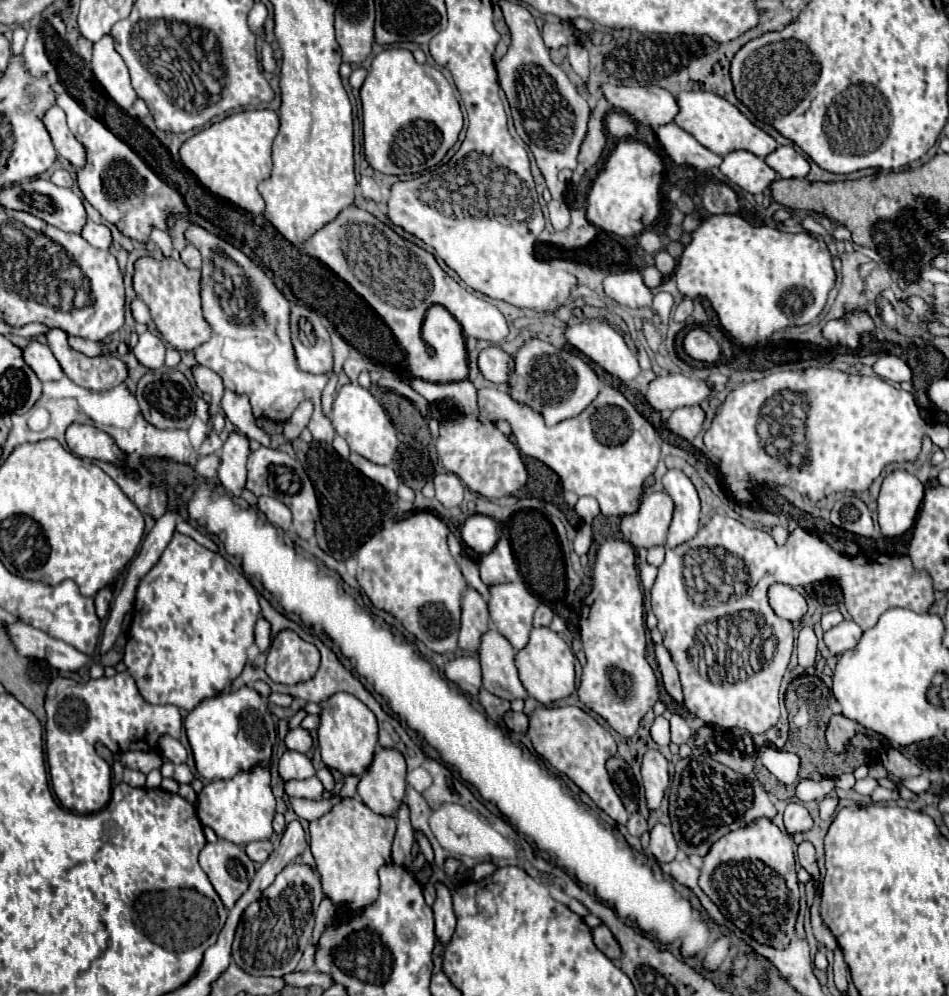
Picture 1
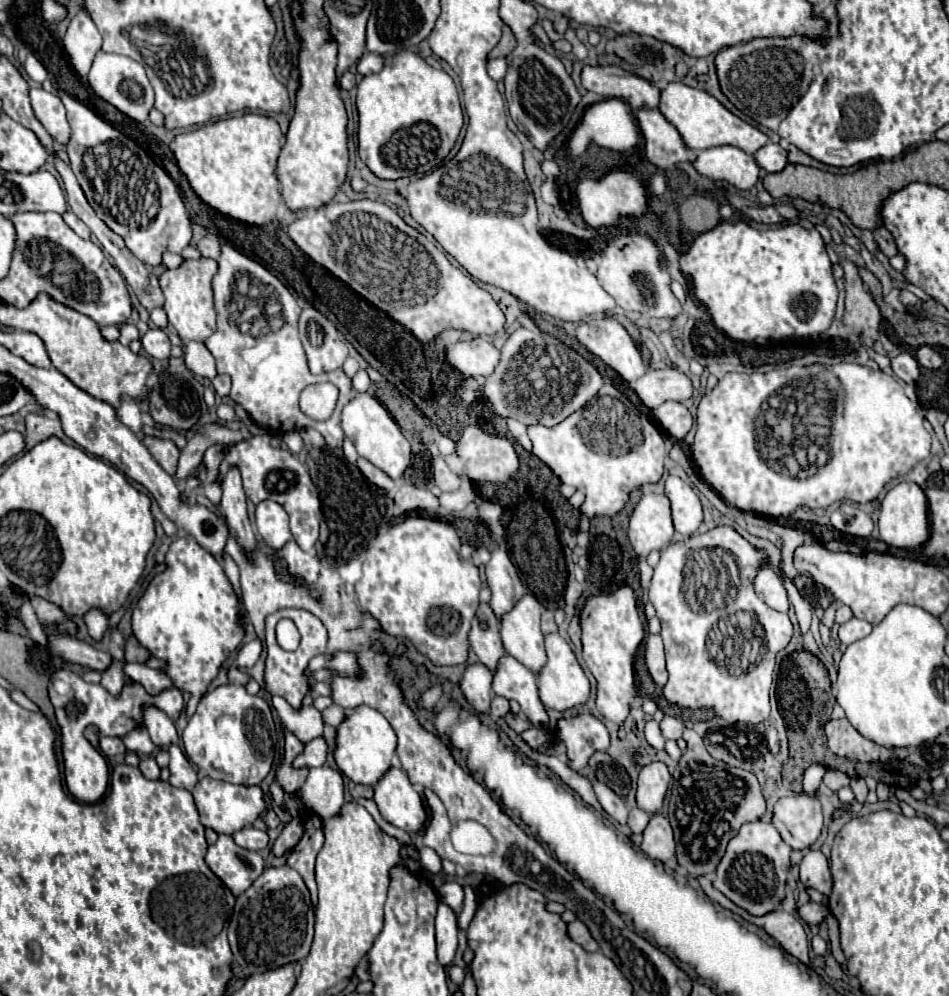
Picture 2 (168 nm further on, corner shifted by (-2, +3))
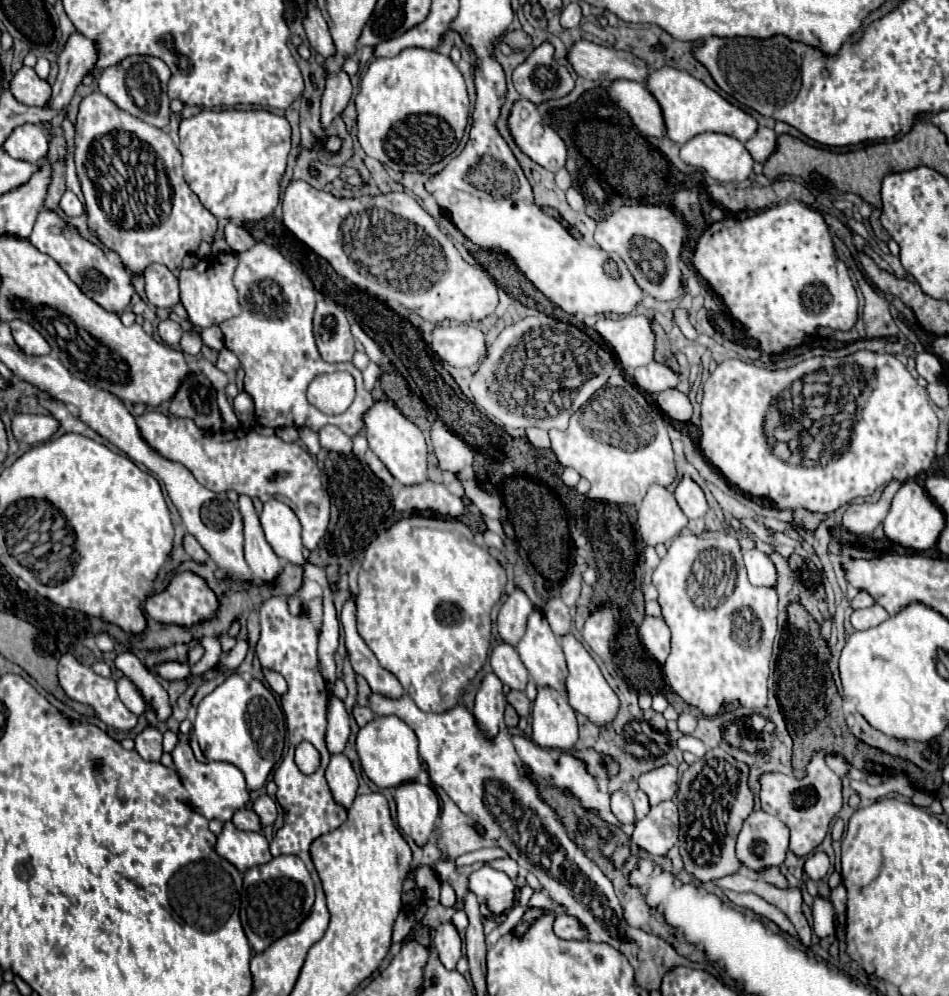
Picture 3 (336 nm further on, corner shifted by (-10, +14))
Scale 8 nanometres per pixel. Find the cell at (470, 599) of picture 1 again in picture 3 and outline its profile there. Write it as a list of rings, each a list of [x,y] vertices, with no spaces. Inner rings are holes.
[[[499,642],[493,648],[489,660],[491,660],[493,672],[499,676],[499,680],[503,684],[507,684],[509,688],[515,688],[515,690],[525,690],[525,686],[529,682],[529,674],[527,674],[527,668],[523,666],[515,646],[511,646],[507,642]]]

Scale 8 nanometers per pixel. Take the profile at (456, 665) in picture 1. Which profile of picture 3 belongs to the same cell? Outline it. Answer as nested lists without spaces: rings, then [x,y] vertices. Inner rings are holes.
[[[495,672],[483,676],[479,692],[475,696],[473,714],[479,720],[479,726],[493,738],[499,732],[499,722],[503,720],[505,710],[505,696],[503,684]]]

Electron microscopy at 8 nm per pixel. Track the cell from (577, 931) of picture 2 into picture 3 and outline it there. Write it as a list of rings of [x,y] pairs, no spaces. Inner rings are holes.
[[[569,914],[557,916],[553,930],[555,930],[555,934],[557,934],[559,938],[563,938],[563,940],[585,940],[585,938],[589,936],[587,928],[579,922],[579,918],[569,916]]]

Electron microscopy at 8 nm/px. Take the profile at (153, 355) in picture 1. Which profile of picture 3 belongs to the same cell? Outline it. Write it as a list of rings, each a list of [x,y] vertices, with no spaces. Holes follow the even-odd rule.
[[[163,320],[163,322],[159,322],[159,328],[157,328],[157,332],[159,332],[161,340],[163,340],[165,344],[169,344],[169,346],[175,346],[175,344],[179,344],[179,340],[181,340],[181,334],[183,334],[181,326],[179,326],[177,322],[173,322],[173,320]]]

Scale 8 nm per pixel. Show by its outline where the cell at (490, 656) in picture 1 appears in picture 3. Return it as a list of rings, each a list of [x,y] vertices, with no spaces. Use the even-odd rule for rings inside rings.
[[[537,686],[531,740],[541,748],[573,748],[577,742],[575,710],[569,706],[563,692],[549,686]]]

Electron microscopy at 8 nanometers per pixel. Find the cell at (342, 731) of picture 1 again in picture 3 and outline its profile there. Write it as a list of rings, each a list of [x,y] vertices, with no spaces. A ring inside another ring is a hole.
[[[375,716],[367,722],[355,740],[355,750],[361,760],[361,768],[369,780],[373,780],[379,788],[395,788],[401,782],[415,780],[419,774],[419,754],[417,754],[417,738],[415,732],[397,716]]]

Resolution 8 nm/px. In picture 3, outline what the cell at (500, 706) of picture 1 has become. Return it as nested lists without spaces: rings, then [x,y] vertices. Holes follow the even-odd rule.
[[[511,690],[511,692],[507,694],[507,702],[517,710],[519,716],[527,716],[527,714],[529,714],[529,700],[525,698],[523,692]]]

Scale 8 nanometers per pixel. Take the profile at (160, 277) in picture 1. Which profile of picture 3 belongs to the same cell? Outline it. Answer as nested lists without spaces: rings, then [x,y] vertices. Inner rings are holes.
[[[221,252],[217,256],[207,256],[199,260],[191,268],[183,268],[179,272],[179,288],[181,288],[181,304],[187,310],[189,320],[197,328],[207,328],[213,324],[221,324],[227,318],[233,318],[239,314],[239,304],[237,304],[237,294],[233,286],[233,272],[237,266],[237,254],[233,252]]]

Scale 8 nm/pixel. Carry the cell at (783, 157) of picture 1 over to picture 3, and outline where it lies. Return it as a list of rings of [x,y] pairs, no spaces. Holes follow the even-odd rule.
[[[759,128],[757,134],[745,142],[745,148],[751,152],[751,156],[757,162],[767,162],[767,158],[777,150],[777,132],[771,128]]]

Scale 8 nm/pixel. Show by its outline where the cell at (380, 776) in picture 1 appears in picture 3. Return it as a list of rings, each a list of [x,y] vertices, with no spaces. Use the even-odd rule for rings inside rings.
[[[409,780],[399,784],[393,794],[399,828],[423,846],[431,838],[435,820],[439,818],[439,798],[435,790],[419,780]]]

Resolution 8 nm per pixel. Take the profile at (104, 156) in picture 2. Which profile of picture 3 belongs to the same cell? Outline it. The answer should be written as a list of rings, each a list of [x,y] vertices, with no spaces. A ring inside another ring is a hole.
[[[101,92],[85,96],[79,104],[75,122],[75,164],[87,200],[89,230],[109,250],[117,252],[121,262],[133,272],[143,272],[151,262],[167,264],[169,270],[175,270],[181,266],[185,254],[195,254],[201,240],[213,242],[217,220],[187,186],[181,168],[181,154],[171,136],[165,130],[123,112]],[[105,138],[115,140],[113,154],[105,154]]]

